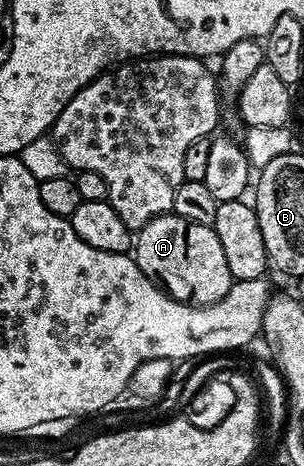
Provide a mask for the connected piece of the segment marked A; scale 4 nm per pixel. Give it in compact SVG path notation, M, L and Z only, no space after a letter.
M165 214L146 222L134 236L137 266L168 295L184 304L213 304L221 300L234 283L222 242L211 224L190 222L175 214Z

